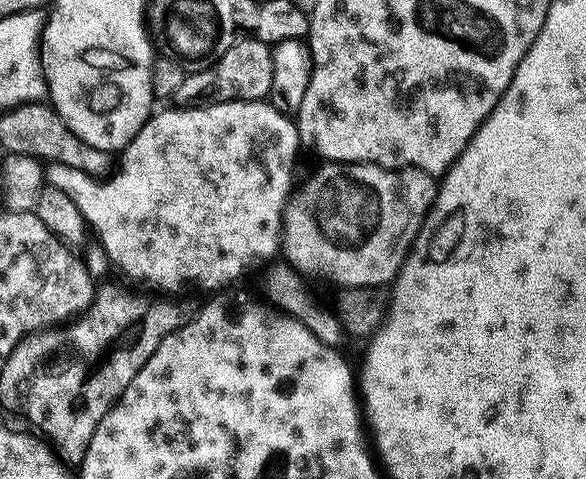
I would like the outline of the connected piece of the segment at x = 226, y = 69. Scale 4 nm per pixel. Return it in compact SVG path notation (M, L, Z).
M237 38L236 44L220 60L204 71L185 74L182 85L178 85L175 102L180 105L192 105L205 95L208 103L250 103L268 99L270 81L274 77L272 47L257 39Z

